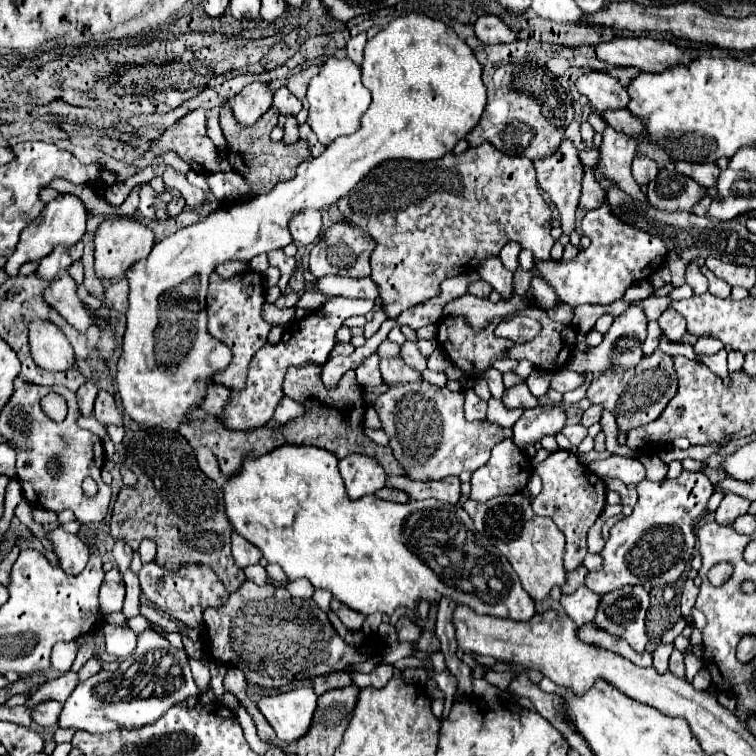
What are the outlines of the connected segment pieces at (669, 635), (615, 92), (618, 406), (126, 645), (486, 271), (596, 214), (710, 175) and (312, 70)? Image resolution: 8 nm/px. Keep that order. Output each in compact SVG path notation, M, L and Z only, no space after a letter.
M680 618L675 625L669 629L661 639L661 642L663 644L670 644L673 643L675 638L680 635L684 629L684 627L687 625L686 621L683 618Z
M584 72L578 80L576 80L576 88L580 94L584 94L590 102L590 106L600 112L600 110L618 110L618 108L626 108L628 102L628 94L624 90L624 86L608 76L606 72Z
M656 350L652 356L642 358L638 366L630 370L624 372L606 370L600 376L596 376L588 388L586 398L592 404L600 404L604 410L610 410L618 420L618 430L628 432L636 426L656 420L666 408L666 404L674 398L676 390L678 390L678 380L676 380L672 356Z
M104 626L104 638L106 638L106 652L114 654L116 658L126 658L136 648L136 634L128 626Z
M490 256L490 258L486 258L486 262L482 260L480 274L486 282L490 282L490 286L494 290L504 294L506 298L512 296L512 276L514 274L508 268L504 268L504 264L500 262L498 256Z
M602 204L596 210L586 212L582 220L582 234L590 238L590 246L580 250L576 258L568 262L536 262L536 274L546 280L560 302L568 306L578 304L612 304L618 298L624 296L626 288L632 284L656 274L666 258L666 246L662 246L660 238L654 238L642 230L634 230L632 226L626 226L624 222L618 222L614 214L610 214L610 208Z
M676 162L676 172L694 178L700 186L714 186L720 168L716 164L690 164L690 162Z
M312 64L312 66L308 66L308 68L304 68L304 70L300 70L300 72L296 72L296 74L292 74L290 78L288 78L288 90L298 98L298 100L304 100L304 96L306 96L306 86L308 86L308 82L310 82L310 78L312 76L316 76L318 74L318 66L316 64Z

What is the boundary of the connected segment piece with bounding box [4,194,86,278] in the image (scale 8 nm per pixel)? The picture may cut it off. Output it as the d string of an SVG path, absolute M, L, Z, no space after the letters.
M58 194L52 202L48 202L42 210L42 214L22 232L22 238L16 246L16 252L6 260L4 264L4 270L10 278L16 278L18 274L18 268L24 264L24 262L30 262L30 260L40 260L44 258L46 254L50 254L50 250L56 246L56 244L66 244L66 246L72 246L76 242L80 242L80 238L84 236L86 232L86 210L80 202L80 198L76 198L74 194Z

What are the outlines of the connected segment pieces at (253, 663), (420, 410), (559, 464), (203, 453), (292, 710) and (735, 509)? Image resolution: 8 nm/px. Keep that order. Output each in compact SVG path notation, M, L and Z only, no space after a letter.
M246 580L224 606L204 612L204 624L212 658L230 662L244 672L248 682L260 686L278 688L294 680L314 678L320 668L322 674L330 674L352 666L354 654L348 654L346 660L346 642L336 634L326 612L314 600L294 598L284 586L258 586Z
M426 380L410 384L390 384L374 402L382 420L382 430L390 436L394 456L406 466L412 480L440 480L460 476L464 470L478 470L490 458L490 450L504 438L512 436L510 428L492 422L468 422L464 418L464 394L438 388Z
M556 450L552 452L540 466L536 466L536 474L542 478L542 492L532 500L532 510L538 516L554 518L560 532L566 536L564 550L564 568L574 570L582 564L586 556L586 534L596 518L602 514L606 506L606 486L602 478L588 470L588 466L580 464L572 452Z
M198 448L198 450L196 450L196 460L198 460L200 470L202 470L208 478L220 482L222 472L220 472L220 468L218 468L218 460L214 458L212 450L208 450L208 448Z
M296 688L292 692L262 696L258 710L274 728L276 736L284 742L294 742L310 728L318 696L312 688Z
M728 492L728 494L722 498L718 510L714 512L714 518L716 518L718 524L722 524L722 526L730 526L730 524L734 522L734 518L746 514L748 508L750 508L750 500L738 496L738 494Z

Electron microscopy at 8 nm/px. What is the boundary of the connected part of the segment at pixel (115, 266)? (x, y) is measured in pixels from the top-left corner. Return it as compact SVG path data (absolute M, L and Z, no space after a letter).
M110 218L104 220L98 230L94 232L94 256L96 256L96 274L104 280L104 278L112 278L112 276L120 276L126 272L126 266L132 266L134 262L146 258L150 254L150 250L154 248L154 232L152 228L138 224L132 218Z

